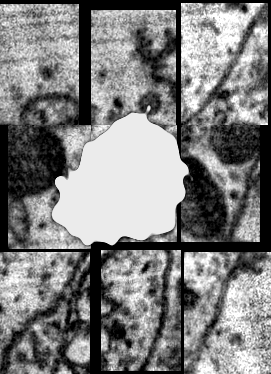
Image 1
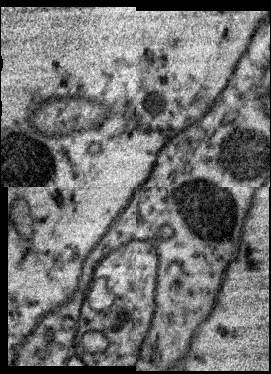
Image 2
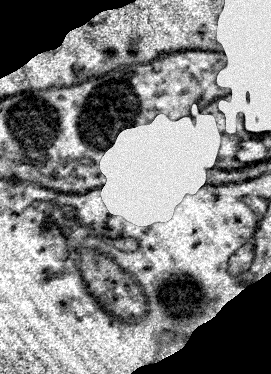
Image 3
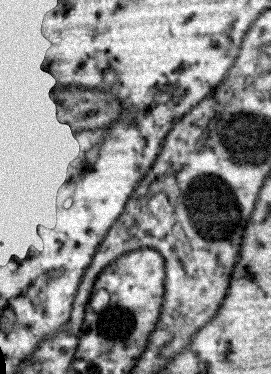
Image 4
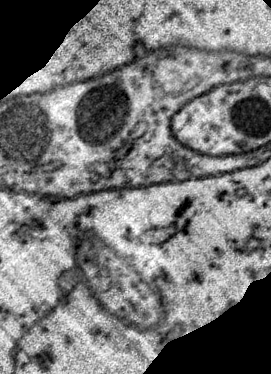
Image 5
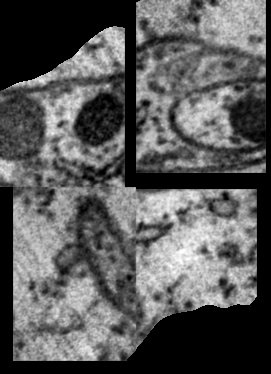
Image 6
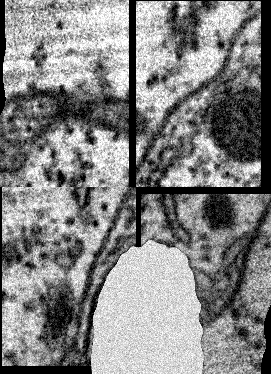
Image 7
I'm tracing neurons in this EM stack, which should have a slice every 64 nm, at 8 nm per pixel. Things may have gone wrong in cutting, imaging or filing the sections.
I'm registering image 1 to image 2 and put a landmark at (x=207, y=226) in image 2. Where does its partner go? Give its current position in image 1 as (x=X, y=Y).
(x=198, y=221)

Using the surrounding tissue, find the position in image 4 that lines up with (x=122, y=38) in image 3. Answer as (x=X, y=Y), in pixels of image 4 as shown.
(x=264, y=264)

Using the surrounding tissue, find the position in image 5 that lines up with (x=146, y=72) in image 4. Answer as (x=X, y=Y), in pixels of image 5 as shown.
(x=40, y=252)

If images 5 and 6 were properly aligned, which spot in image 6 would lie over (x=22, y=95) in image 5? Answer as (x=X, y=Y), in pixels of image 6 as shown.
(x=24, y=89)

